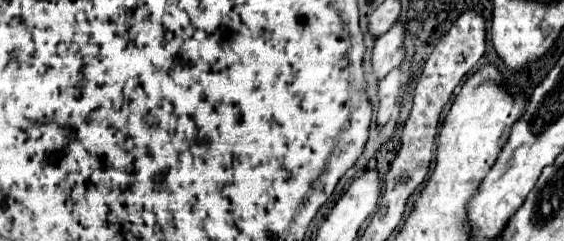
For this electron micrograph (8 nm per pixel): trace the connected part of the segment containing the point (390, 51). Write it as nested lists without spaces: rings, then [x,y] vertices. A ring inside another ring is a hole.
[[[397,21],[385,35],[381,35],[375,41],[371,65],[373,65],[373,75],[377,81],[381,81],[391,69],[401,65],[403,55],[405,55],[403,37],[405,37],[405,27],[403,23]]]

